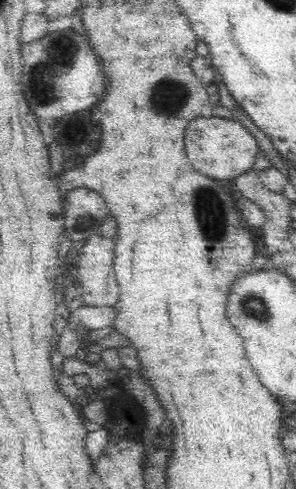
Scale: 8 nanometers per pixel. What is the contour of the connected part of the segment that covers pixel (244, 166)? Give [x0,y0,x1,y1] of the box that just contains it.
[184,117,260,180]

